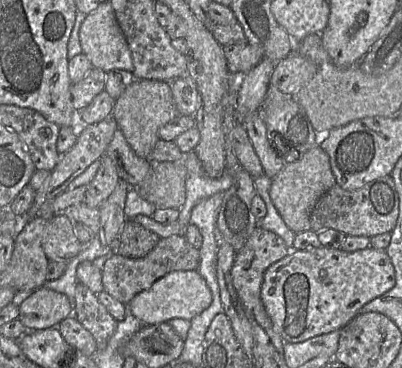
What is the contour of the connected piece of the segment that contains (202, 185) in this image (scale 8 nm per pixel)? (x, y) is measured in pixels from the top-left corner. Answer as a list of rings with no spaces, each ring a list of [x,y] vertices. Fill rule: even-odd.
[[[195,152],[184,153],[183,157],[176,161],[182,162],[187,169],[187,195],[177,220],[182,226],[187,227],[190,224],[193,208],[216,193],[224,193],[229,189],[234,175],[225,172],[221,177],[210,178],[204,172],[202,163]]]

